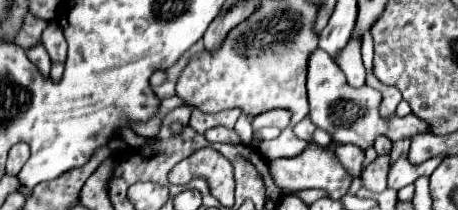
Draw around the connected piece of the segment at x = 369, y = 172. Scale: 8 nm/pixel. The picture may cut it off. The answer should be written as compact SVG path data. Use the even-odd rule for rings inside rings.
M381 155L377 157L363 173L363 185L369 189L369 191L383 191L387 189L387 171L389 171L389 157Z

